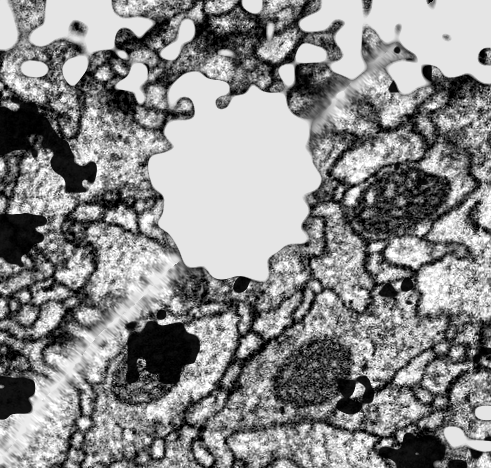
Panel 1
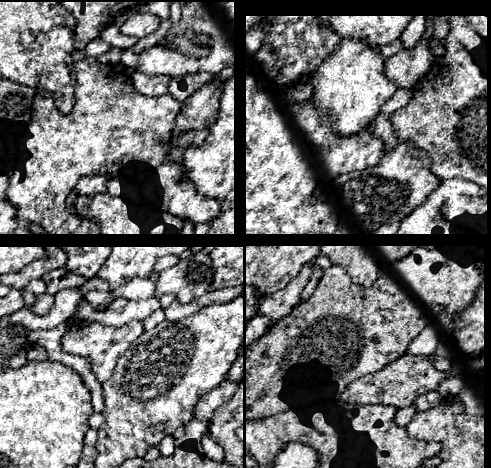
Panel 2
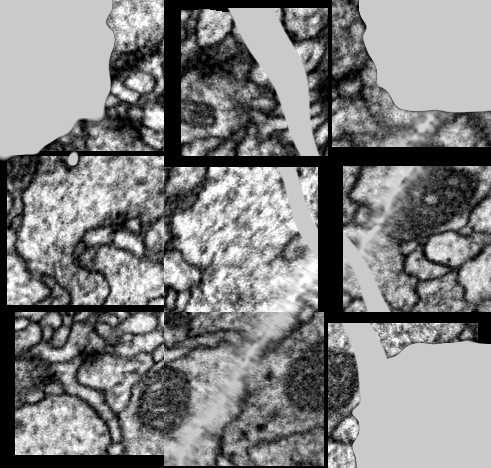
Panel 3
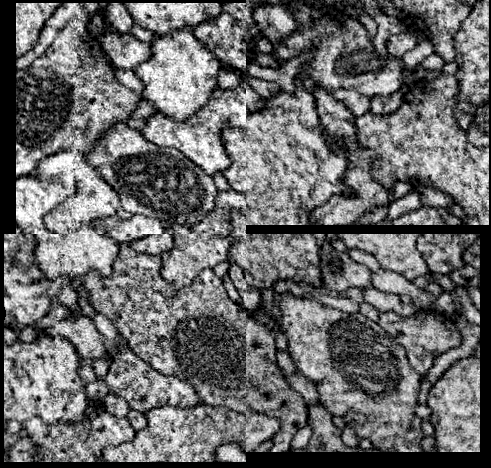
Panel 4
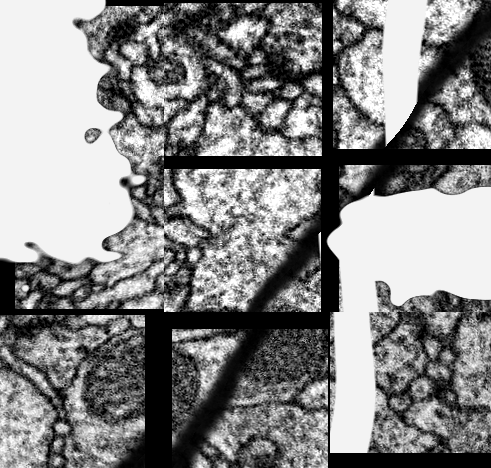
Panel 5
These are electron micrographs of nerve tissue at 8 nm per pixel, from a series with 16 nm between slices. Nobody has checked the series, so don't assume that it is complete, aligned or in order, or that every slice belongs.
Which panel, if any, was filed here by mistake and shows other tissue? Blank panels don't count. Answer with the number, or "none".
none

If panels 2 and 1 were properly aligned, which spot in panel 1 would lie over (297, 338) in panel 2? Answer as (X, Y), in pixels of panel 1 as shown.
(288, 357)

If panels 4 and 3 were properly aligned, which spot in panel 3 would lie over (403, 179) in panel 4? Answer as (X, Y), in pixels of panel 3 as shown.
(132, 216)

